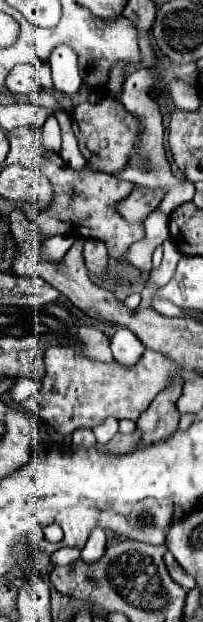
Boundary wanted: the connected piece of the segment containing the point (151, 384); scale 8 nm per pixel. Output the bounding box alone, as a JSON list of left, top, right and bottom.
[24,348,182,434]

